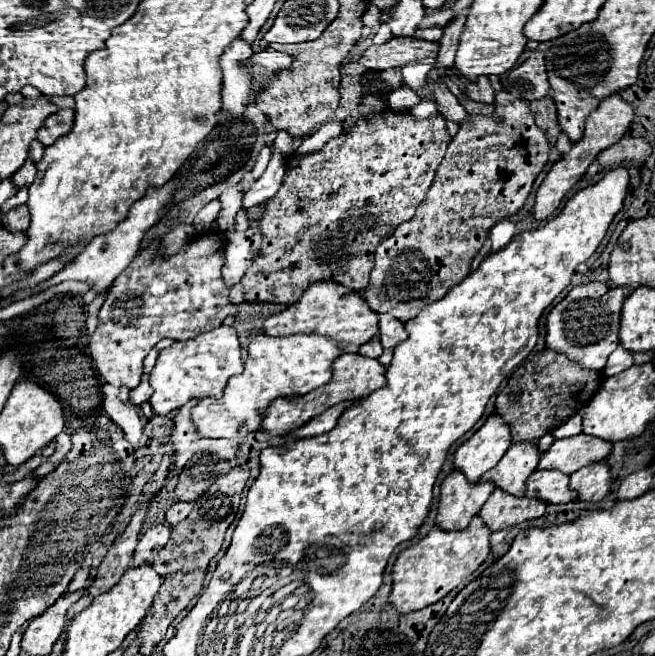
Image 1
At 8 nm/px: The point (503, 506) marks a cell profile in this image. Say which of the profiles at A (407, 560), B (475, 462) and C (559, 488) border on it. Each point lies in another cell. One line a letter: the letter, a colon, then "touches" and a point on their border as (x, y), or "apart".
A: touches (484, 523)
B: apart
C: touches (536, 498)

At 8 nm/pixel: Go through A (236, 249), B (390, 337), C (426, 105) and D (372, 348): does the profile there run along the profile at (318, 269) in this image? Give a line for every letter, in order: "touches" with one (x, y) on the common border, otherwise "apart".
A: touches (257, 251)
B: apart
C: touches (421, 119)
D: apart

